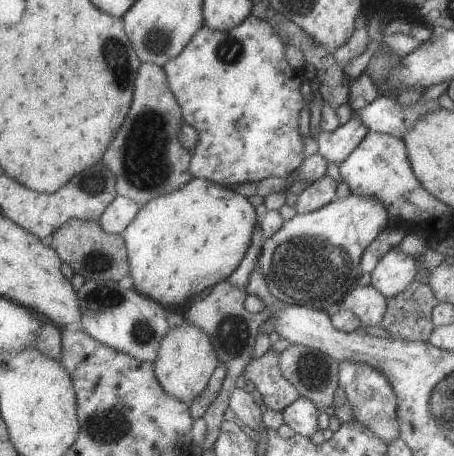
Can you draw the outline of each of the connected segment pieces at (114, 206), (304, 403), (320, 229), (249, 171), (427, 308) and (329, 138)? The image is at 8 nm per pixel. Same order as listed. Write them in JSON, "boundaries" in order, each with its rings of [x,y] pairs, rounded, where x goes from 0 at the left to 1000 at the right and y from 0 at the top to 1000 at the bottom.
{"boundaries":[[[[258,430],[220,474],[220,496],[240,513],[271,515],[306,465],[306,450],[273,430]]],[[[661,868],[619,904],[626,928],[656,954],[685,961],[694,947],[700,947],[700,912],[707,901],[678,873]]],[[[784,425],[742,434],[703,461],[654,469],[643,482],[630,482],[604,518],[584,526],[566,568],[601,658],[714,682],[738,664],[749,667],[802,601],[795,592],[795,564],[806,544],[857,493],[855,456],[833,443],[833,434]]],[[[555,31],[507,66],[445,57],[392,125],[361,140],[374,200],[401,241],[405,270],[427,276],[441,298],[419,329],[414,373],[423,388],[515,410],[542,399],[568,401],[593,388],[626,390],[667,360],[672,316],[659,263],[674,228],[661,202],[672,171],[667,154],[634,140],[630,107],[604,61]]],[[[912,614],[890,640],[852,656],[850,691],[833,715],[863,741],[941,750],[958,719],[949,686],[965,667],[952,632]]],[[[778,248],[769,265],[751,272],[736,289],[707,287],[698,294],[703,338],[720,360],[738,355],[747,364],[775,338],[775,329],[797,311],[811,289],[806,272]]]]}

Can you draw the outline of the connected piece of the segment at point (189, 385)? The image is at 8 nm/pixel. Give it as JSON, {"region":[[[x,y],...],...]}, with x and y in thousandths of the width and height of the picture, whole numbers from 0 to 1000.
{"region":[[[407,702],[396,715],[374,719],[370,732],[352,746],[341,820],[366,864],[419,888],[458,849],[480,794],[480,781],[458,732]]]}

